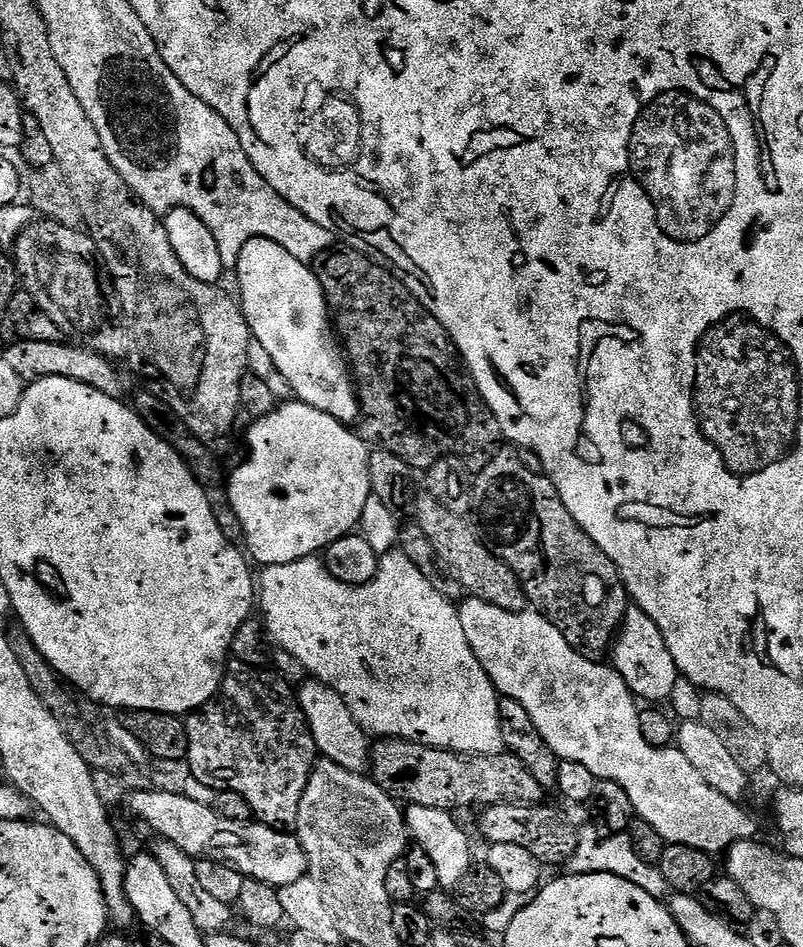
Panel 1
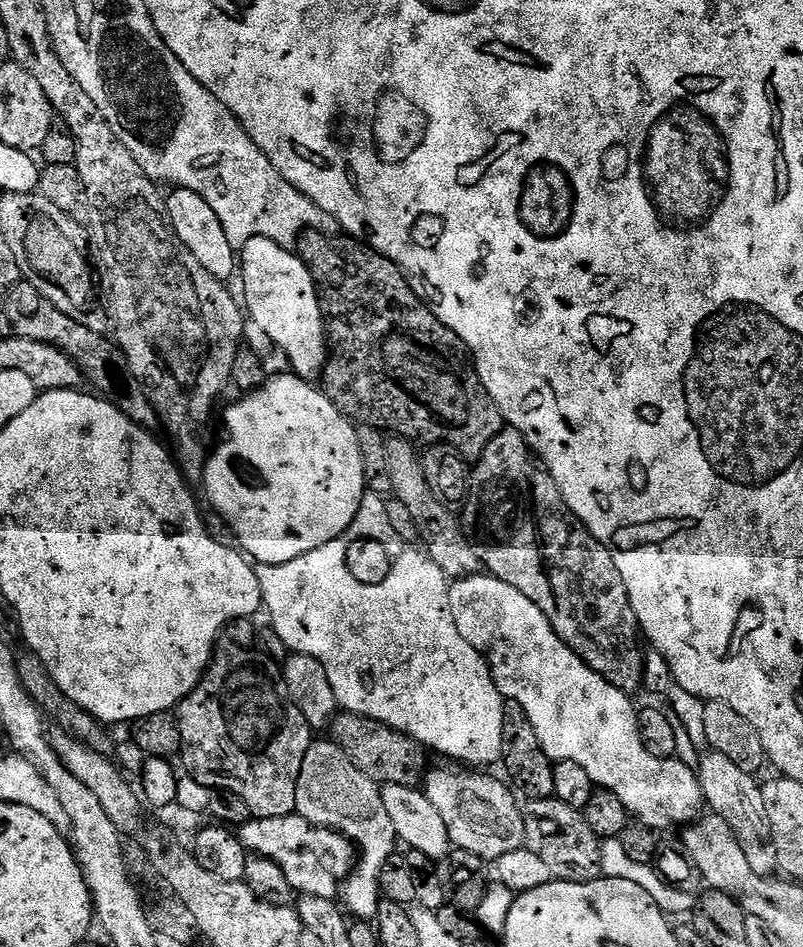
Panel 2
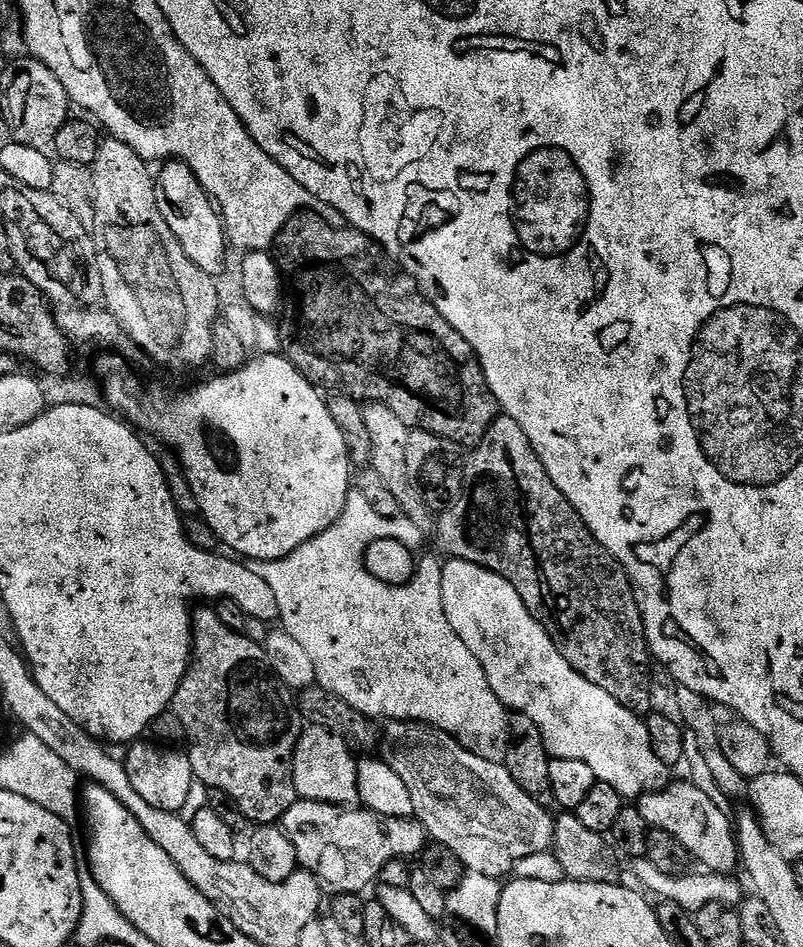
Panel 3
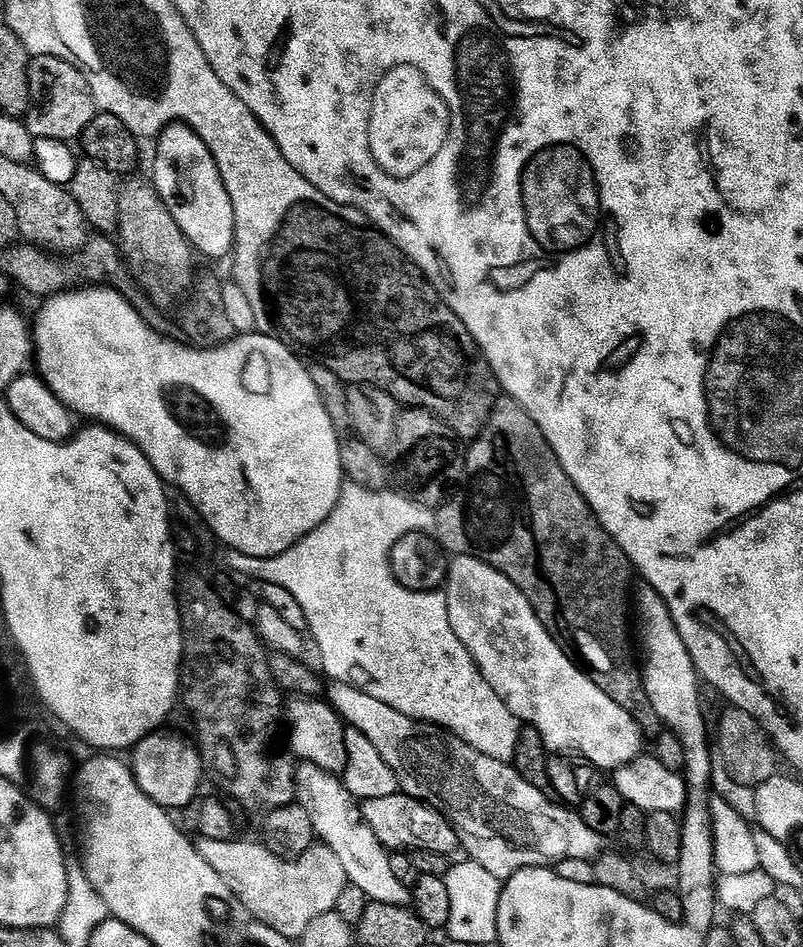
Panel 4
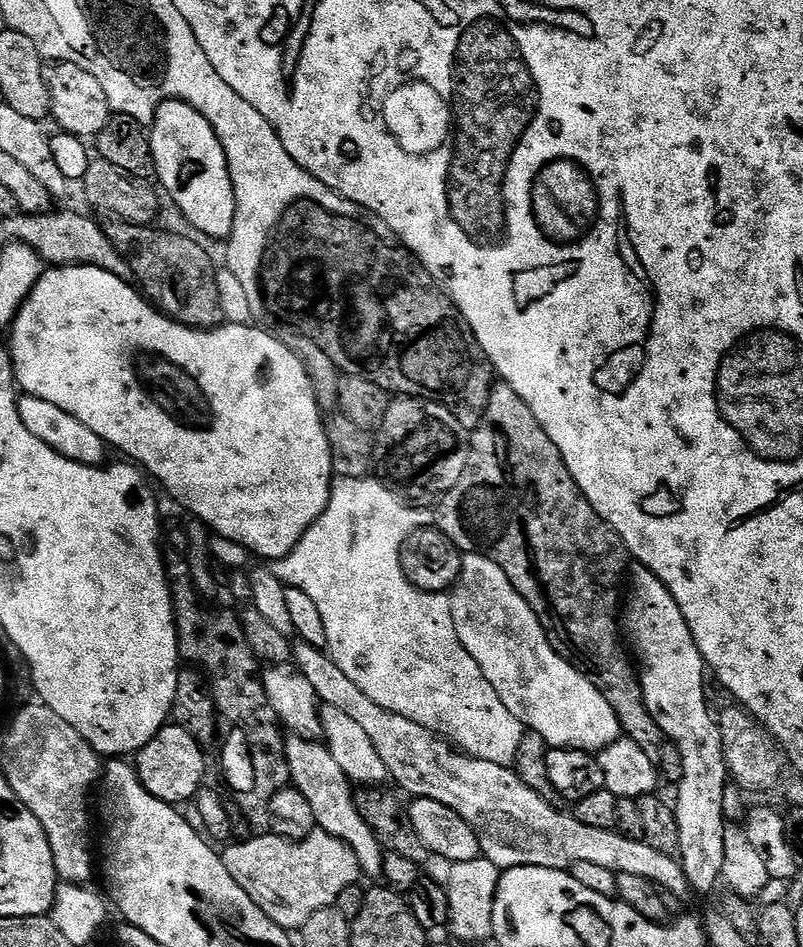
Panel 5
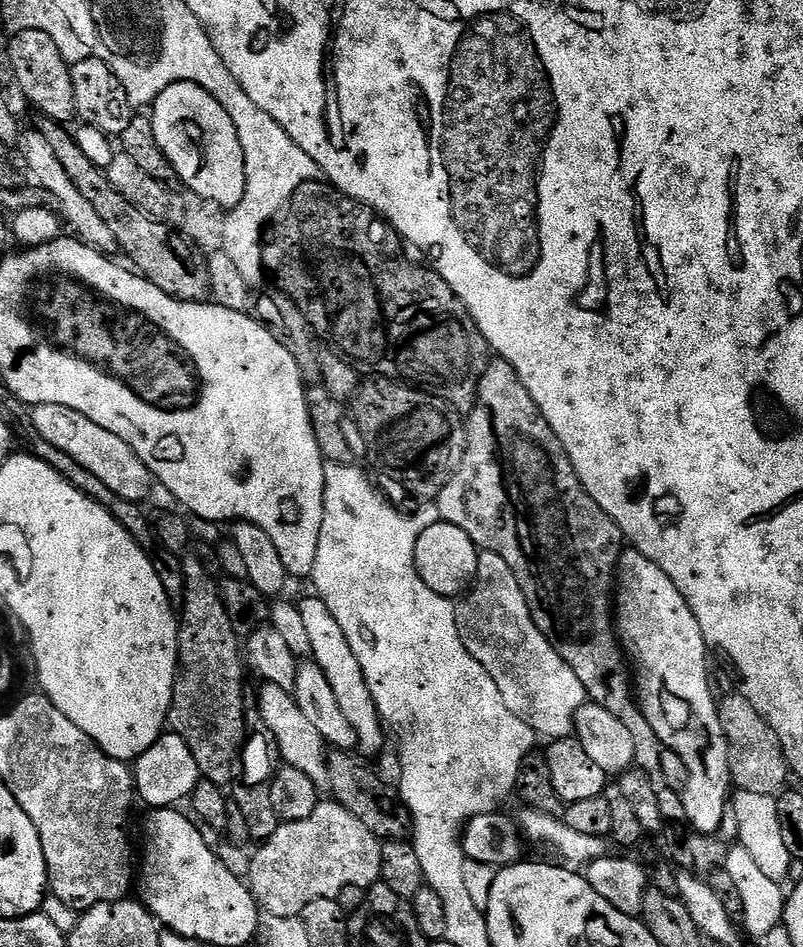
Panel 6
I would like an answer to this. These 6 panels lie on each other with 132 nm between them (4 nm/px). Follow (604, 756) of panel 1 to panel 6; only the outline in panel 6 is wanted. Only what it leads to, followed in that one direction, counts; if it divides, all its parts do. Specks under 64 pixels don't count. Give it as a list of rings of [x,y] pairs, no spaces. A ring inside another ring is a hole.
[[[480,552],[476,579],[472,581],[467,595],[459,601],[456,621],[458,634],[466,650],[474,654],[474,658],[482,662],[484,672],[490,674],[490,678],[494,678],[494,686],[498,686],[510,714],[518,714],[518,718],[522,718],[526,726],[536,731],[537,737],[544,739],[545,736],[545,741],[569,739],[576,727],[578,710],[586,703],[584,687],[582,682],[578,682],[578,674],[570,670],[570,666],[560,657],[558,650],[554,650],[554,646],[550,646],[542,630],[538,630],[530,614],[526,594],[522,586],[518,586],[518,578],[514,578],[514,570],[510,570],[510,566],[506,566],[506,562],[498,558],[498,554]]]

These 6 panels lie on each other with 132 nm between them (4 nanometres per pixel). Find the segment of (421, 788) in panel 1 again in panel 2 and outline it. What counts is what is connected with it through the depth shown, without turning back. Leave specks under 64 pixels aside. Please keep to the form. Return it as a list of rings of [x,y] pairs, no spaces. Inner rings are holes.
[[[341,711],[333,719],[330,725],[330,736],[346,754],[346,758],[350,758],[350,762],[354,762],[354,766],[358,766],[358,770],[366,774],[366,778],[381,786],[397,784],[417,787],[430,767],[429,753],[413,736],[407,736],[406,733],[394,730],[382,722],[353,712]]]

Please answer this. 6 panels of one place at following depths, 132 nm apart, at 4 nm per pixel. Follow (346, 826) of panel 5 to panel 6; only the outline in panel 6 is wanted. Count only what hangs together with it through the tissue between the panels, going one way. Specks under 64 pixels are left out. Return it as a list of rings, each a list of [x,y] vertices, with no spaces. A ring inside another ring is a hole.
[[[261,683],[260,687],[260,720],[273,744],[279,759],[285,765],[294,770],[302,770],[310,782],[316,784],[317,788],[324,790],[328,787],[328,771],[326,762],[328,761],[329,749],[326,747],[322,734],[311,724],[298,710],[298,702],[292,697],[291,691],[287,688],[274,686],[273,684]]]

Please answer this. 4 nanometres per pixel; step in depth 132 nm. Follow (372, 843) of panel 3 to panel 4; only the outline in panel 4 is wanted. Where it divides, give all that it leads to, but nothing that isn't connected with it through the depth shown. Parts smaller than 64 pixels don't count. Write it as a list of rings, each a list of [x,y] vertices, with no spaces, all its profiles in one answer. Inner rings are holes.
[[[397,794],[386,798],[370,798],[359,805],[358,812],[378,842],[389,850],[433,852],[451,857],[452,851],[460,848],[460,839],[452,823],[437,808],[423,804],[412,796]]]

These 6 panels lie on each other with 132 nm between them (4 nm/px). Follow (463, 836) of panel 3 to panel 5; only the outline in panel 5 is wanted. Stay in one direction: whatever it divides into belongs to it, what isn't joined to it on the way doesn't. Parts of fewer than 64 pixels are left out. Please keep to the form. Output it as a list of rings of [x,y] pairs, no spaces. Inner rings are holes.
[[[297,639],[292,646],[292,660],[302,674],[314,686],[314,694],[320,699],[321,704],[329,704],[342,714],[354,718],[362,731],[374,742],[374,750],[382,762],[386,762],[386,770],[389,777],[397,780],[406,791],[409,797],[422,800],[433,800],[442,802],[442,806],[450,806],[476,832],[480,842],[482,856],[488,859],[498,869],[507,870],[510,868],[558,868],[571,870],[574,862],[595,862],[597,866],[606,866],[606,870],[617,874],[638,874],[642,878],[655,882],[669,897],[684,896],[690,892],[690,880],[686,875],[686,868],[676,856],[667,856],[659,850],[654,850],[645,840],[631,840],[624,836],[619,830],[594,830],[594,826],[582,826],[575,815],[559,812],[557,805],[546,802],[511,767],[479,760],[469,756],[467,752],[460,751],[449,741],[431,732],[426,726],[418,726],[418,722],[410,722],[410,718],[402,718],[402,714],[394,714],[378,702],[370,702],[342,670],[328,655],[327,651],[315,648],[313,644],[307,644],[305,640]]]

